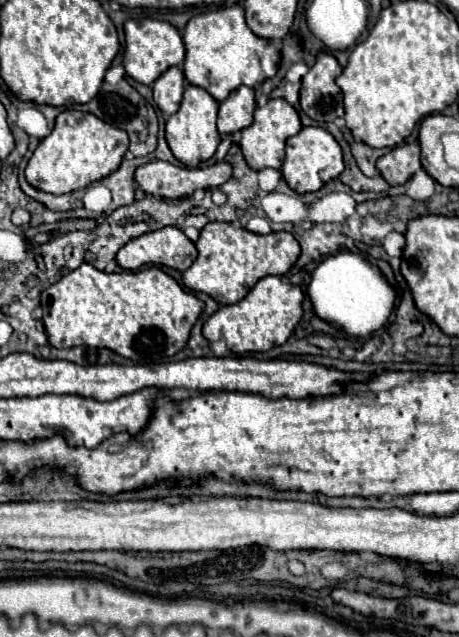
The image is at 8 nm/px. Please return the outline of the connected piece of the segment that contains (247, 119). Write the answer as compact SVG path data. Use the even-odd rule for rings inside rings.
M239 86L227 100L219 104L217 130L221 134L233 134L253 124L255 110L255 94L249 86Z

